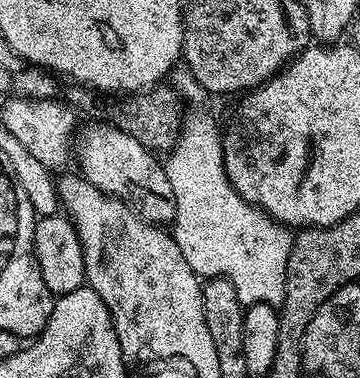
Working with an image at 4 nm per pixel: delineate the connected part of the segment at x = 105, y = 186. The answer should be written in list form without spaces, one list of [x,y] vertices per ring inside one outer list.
[[[107,122],[92,124],[83,132],[84,129],[75,141],[74,156],[80,159],[79,171],[84,179],[107,196],[125,201],[146,223],[171,225],[176,218],[174,190],[170,190],[170,178],[166,178],[166,170],[157,153]]]

